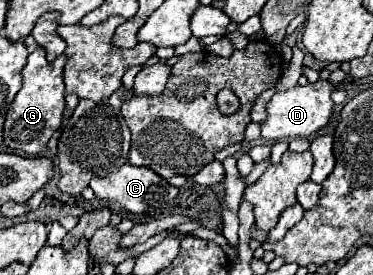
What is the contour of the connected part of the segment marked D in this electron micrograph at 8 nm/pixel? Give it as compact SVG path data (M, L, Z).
M316 81L314 85L294 85L286 91L274 93L274 97L266 103L266 121L262 123L262 137L270 139L270 141L278 141L278 139L294 139L294 137L310 137L312 133L316 133L318 129L322 129L330 115L332 115L332 99L330 93L336 87L330 85L328 81Z

